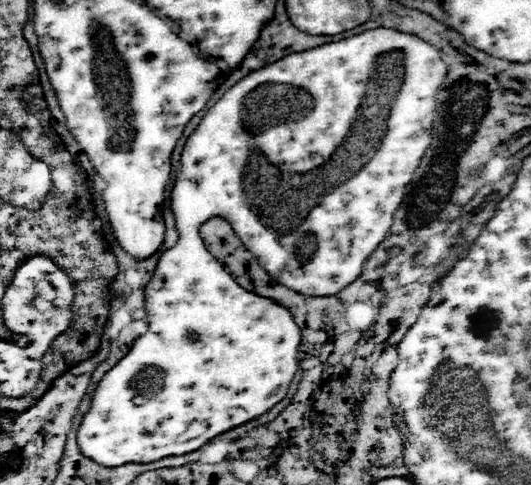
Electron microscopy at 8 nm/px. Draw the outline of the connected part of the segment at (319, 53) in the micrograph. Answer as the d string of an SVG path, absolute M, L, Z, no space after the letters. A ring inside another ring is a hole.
M374 28L368 32L362 32L352 38L336 40L332 46L316 46L314 50L304 50L304 52L294 52L288 54L286 58L268 64L264 68L252 70L236 82L202 118L202 122L196 126L196 130L190 134L190 138L184 144L182 156L180 156L180 172L176 174L176 182L172 188L172 212L176 218L176 230L178 230L178 242L176 246L168 248L162 252L154 280L156 286L150 286L154 290L146 290L146 314L148 314L148 330L142 334L130 348L130 352L114 366L110 368L104 378L100 380L92 406L88 414L84 416L80 430L78 430L78 448L80 452L98 462L100 466L122 466L128 462L154 462L166 456L178 456L178 454L188 454L204 446L208 440L214 436L228 432L240 424L246 424L264 412L268 412L274 404L278 404L286 392L288 386L298 370L298 349L302 340L301 330L296 326L294 318L290 318L290 312L282 306L274 306L274 302L266 302L266 298L258 298L250 294L248 290L242 290L238 282L222 268L222 264L206 250L202 238L200 238L200 226L210 220L212 216L226 218L238 238L242 240L244 246L254 248L254 258L260 262L260 266L278 282L290 286L292 290L300 294L310 294L310 296L334 296L348 284L352 284L360 274L362 274L362 264L364 260L374 252L374 248L384 240L392 226L392 216L402 204L406 196L406 184L412 180L416 168L420 166L420 160L426 152L426 148L432 142L430 130L434 126L434 114L436 114L436 94L440 84L444 82L448 74L448 66L442 62L440 52L436 46L424 42L422 38L406 32L398 32L392 28ZM262 124L276 124L268 126L262 132ZM336 150L340 150L340 160L334 164L332 158ZM192 424L202 426L202 436L192 438L184 444L176 444L176 436L186 432Z

